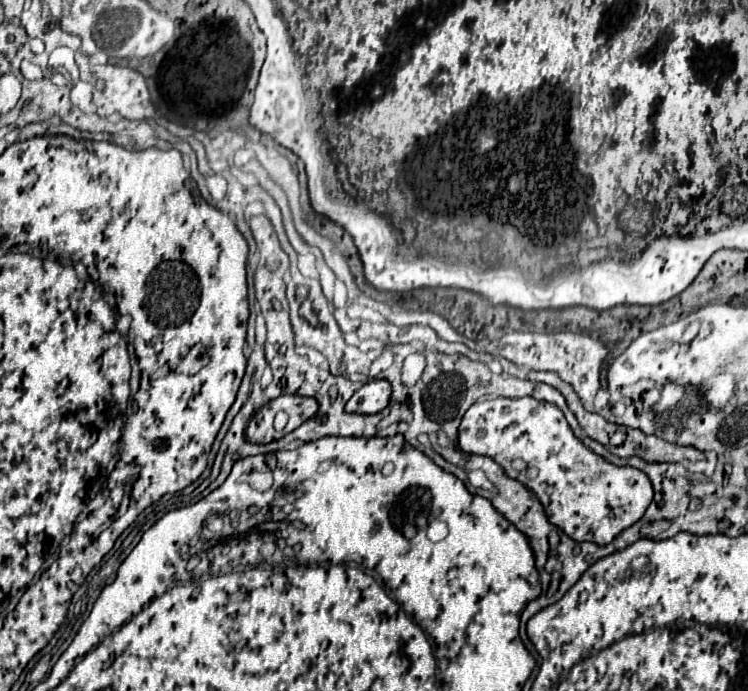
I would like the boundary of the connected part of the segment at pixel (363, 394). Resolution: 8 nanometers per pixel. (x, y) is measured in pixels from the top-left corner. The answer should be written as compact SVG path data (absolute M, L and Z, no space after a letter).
M373 379L365 383L359 391L355 391L355 395L347 401L345 411L359 415L375 415L389 405L389 399L391 383L385 379Z

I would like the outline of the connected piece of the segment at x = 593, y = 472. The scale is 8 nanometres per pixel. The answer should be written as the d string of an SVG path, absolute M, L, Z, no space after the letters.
M497 397L493 401L473 403L459 425L459 447L467 455L489 455L493 461L497 461L511 479L521 481L537 495L537 499L543 503L547 511L549 521L555 527L563 529L575 541L591 541L601 547L611 543L623 529L639 521L649 503L653 501L653 487L643 471L635 467L615 467L607 463L603 457L589 451L573 435L559 407L545 401L537 401L533 397Z

